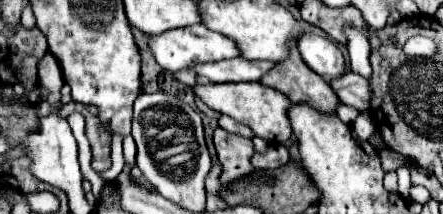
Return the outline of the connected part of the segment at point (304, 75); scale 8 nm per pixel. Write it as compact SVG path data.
M291 44L289 58L277 62L275 68L261 78L261 84L283 92L293 104L309 104L327 116L335 114L341 104L331 84L303 62L295 44Z

